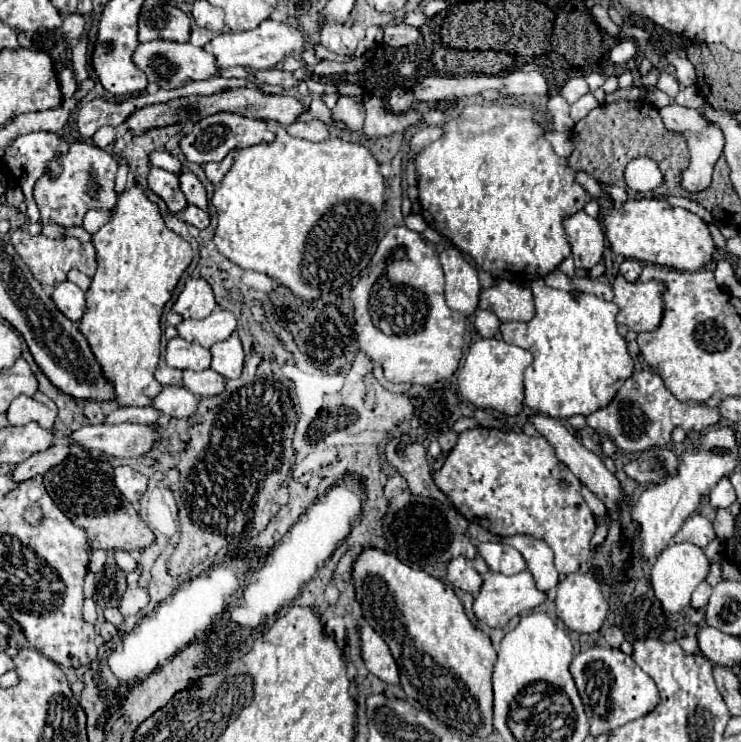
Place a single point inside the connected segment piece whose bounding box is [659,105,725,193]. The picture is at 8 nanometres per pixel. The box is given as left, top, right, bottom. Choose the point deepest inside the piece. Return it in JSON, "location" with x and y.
{"location":[705,142]}

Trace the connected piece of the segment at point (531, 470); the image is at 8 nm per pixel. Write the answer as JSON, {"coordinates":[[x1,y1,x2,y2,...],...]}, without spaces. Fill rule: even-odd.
{"coordinates":[[487,427,467,429,433,479,467,521,475,521,501,537,531,535,543,539,555,551,559,575,579,571,591,559,589,543,597,525,581,495,581,481,567,467,561,467,553,447,543,437],[559,479,567,479,569,489,559,489]]}

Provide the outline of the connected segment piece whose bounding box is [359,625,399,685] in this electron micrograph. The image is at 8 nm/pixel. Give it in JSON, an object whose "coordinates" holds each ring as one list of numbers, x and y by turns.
{"coordinates":[[359,627,359,641,361,641,361,659,365,667,379,679,397,685,399,683,399,671,397,665,389,653,387,643,369,627]]}

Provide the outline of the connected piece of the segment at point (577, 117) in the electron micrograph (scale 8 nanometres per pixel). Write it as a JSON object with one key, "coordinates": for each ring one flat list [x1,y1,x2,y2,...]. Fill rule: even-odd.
{"coordinates":[[589,93,589,95,583,95,579,101,575,101,575,103,571,105,571,109,569,109,569,117,577,123,577,121,581,121,583,117,587,117,587,113,589,113,593,107,597,107,595,97,593,97,591,93]]}

